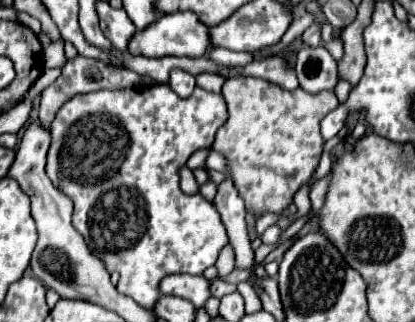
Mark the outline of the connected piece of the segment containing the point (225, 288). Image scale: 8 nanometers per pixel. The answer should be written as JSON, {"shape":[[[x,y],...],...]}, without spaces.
{"shape":[[[219,277],[211,281],[211,295],[213,295],[213,297],[217,297],[217,299],[221,299],[221,297],[223,297],[223,295],[227,295],[227,293],[233,293],[235,289],[237,289],[237,285],[229,285],[229,283],[221,281]]]}

